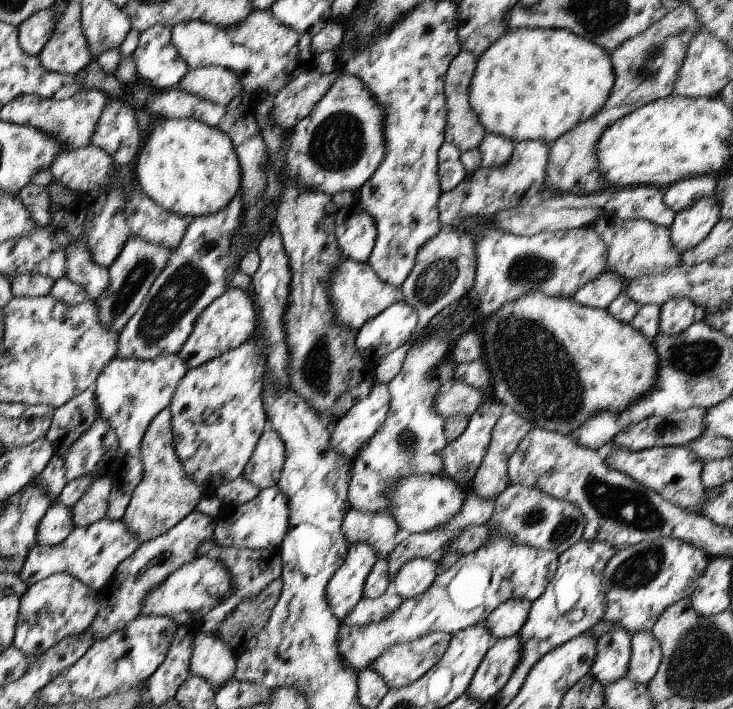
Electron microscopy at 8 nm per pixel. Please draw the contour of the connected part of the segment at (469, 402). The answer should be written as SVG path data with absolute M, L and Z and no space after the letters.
M450 356L438 364L440 390L434 396L434 406L444 419L458 414L470 417L488 397L480 388L473 388L456 378L455 368Z

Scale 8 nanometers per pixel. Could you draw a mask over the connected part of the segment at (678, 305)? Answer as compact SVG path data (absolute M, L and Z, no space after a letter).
M680 296L680 298L670 298L668 302L660 307L660 330L662 334L680 334L694 323L694 312L696 304Z

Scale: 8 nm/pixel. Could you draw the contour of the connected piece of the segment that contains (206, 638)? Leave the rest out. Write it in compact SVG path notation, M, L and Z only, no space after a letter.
M199 631L194 636L190 674L204 678L212 686L213 691L218 692L220 686L228 684L228 680L232 680L234 677L238 655L239 652L232 650L232 648L220 640L220 638Z

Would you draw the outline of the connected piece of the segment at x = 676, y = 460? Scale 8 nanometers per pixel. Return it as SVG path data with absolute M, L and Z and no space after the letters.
M688 445L643 450L628 450L622 446L611 446L602 452L601 459L610 470L618 470L630 476L643 487L659 493L664 499L688 512L700 515L700 508L704 508L706 492L701 482L704 464L698 460L698 456L688 448Z

